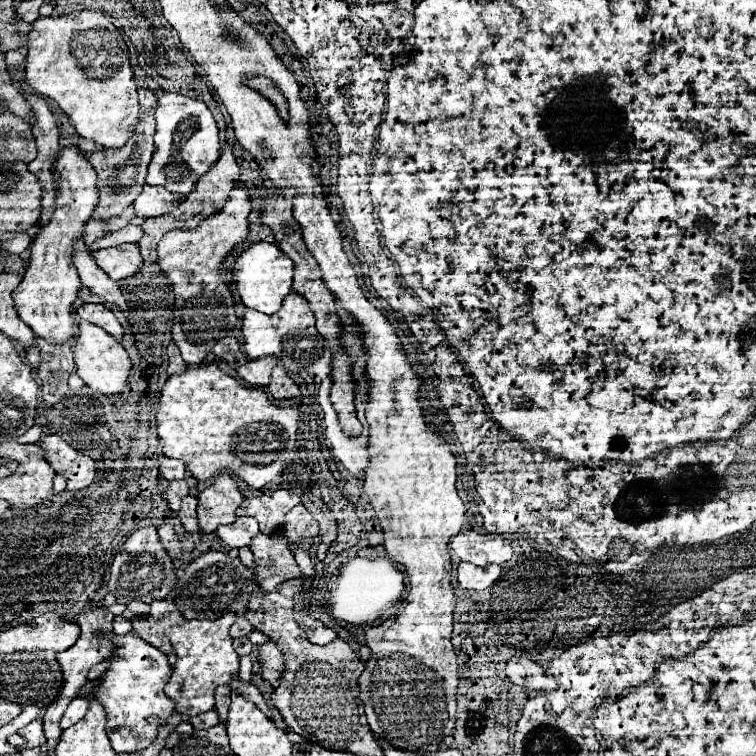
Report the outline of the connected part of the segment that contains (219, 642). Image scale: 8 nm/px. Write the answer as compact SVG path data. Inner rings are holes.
M227 613L213 621L185 621L183 625L171 627L167 637L177 655L177 663L173 667L173 675L165 685L165 693L175 701L175 711L181 715L193 717L201 715L215 705L215 689L219 685L231 683L239 679L239 655L231 645L229 627L235 623L235 615Z

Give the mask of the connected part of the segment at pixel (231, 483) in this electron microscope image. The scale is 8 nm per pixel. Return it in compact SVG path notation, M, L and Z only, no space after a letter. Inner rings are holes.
M223 473L215 477L215 481L199 493L197 519L203 533L213 533L219 525L227 525L235 521L235 511L243 501L243 495L237 487L237 481Z

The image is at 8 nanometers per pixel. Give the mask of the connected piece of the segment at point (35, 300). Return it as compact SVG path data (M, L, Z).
M65 147L57 159L57 173L61 177L61 189L57 189L57 207L53 213L53 219L41 227L41 231L37 233L37 237L31 243L31 259L29 259L29 267L25 271L23 281L15 287L13 291L13 299L15 299L15 309L19 313L19 317L33 329L35 337L47 339L51 343L65 343L71 337L77 335L77 325L71 319L71 305L77 299L77 291L81 287L77 269L73 265L73 243L77 239L81 239L81 231L83 225L87 223L87 219L91 217L91 213L95 211L97 205L97 175L91 167L91 163L81 155L81 151L77 147Z

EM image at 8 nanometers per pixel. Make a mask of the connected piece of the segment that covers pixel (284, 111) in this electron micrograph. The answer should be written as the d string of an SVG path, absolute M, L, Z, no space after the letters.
M253 77L253 79L247 79L247 83L249 83L249 87L253 87L255 91L259 91L265 99L269 99L269 101L275 105L275 109L279 111L279 117L287 121L287 117L289 117L287 99L285 99L283 93L275 87L275 81L263 79L263 77Z

